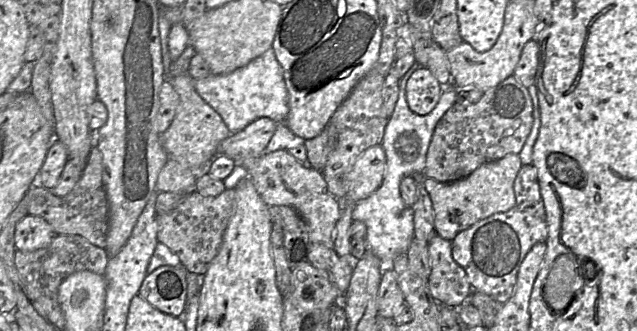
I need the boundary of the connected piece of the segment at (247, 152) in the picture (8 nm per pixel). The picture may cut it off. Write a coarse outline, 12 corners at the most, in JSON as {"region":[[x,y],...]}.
{"region":[[259,118],[223,140],[236,165],[263,153],[276,128]]}

